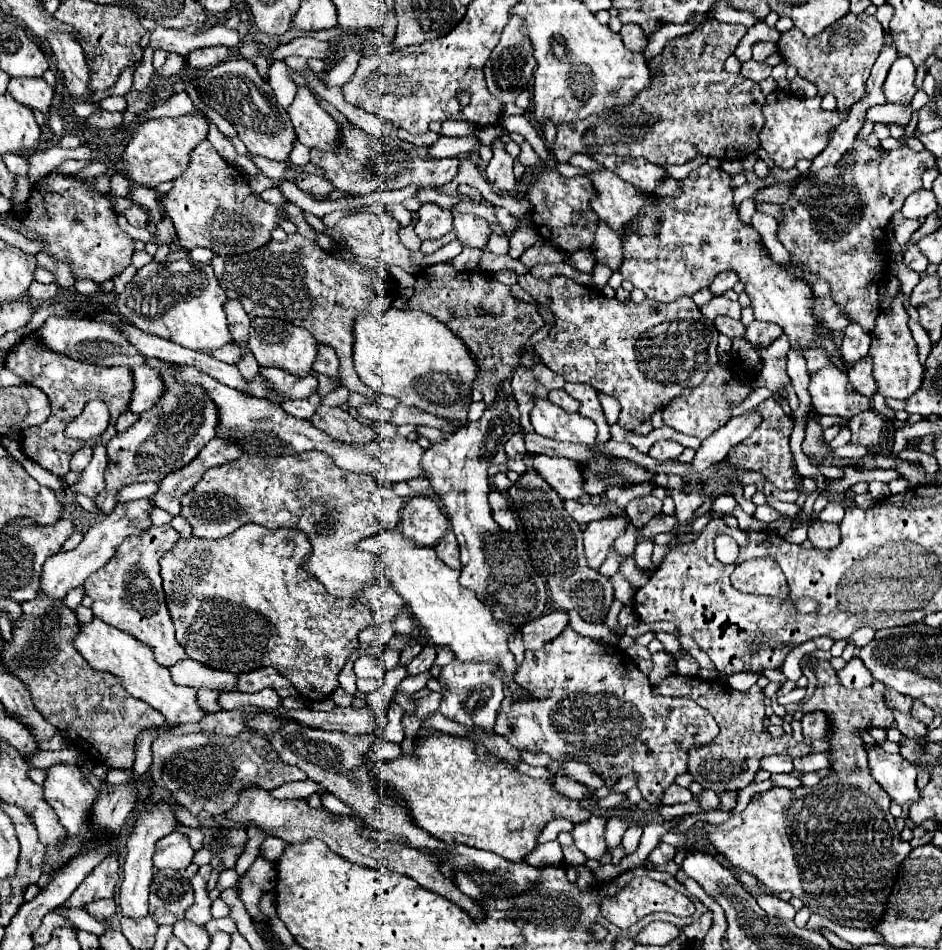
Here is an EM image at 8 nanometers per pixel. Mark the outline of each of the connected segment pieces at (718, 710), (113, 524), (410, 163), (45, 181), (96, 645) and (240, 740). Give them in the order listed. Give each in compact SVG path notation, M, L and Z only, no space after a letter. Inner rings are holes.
M668 675L664 677L658 685L652 687L652 695L674 695L674 697L688 697L694 699L700 707L708 709L712 713L712 717L716 719L716 723L720 725L720 733L718 737L702 747L692 747L688 751L688 773L694 777L696 783L700 783L706 789L712 789L716 793L722 791L732 791L732 789L744 789L746 785L750 785L754 781L754 775L760 771L760 759L772 753L780 753L780 747L784 745L784 753L792 755L792 757L800 757L806 753L812 753L812 745L806 747L804 743L796 743L794 737L790 735L782 735L782 737L772 737L766 727L764 727L764 691L754 685L750 687L746 693L736 691L732 687L728 687L728 683L720 681L720 679L700 679L700 677L684 677L684 675Z
M138 499L138 501L130 501L130 503L118 503L110 515L102 517L84 535L82 543L76 549L60 551L60 553L48 557L48 561L44 563L44 569L42 569L42 579L40 579L38 595L46 595L50 599L64 599L70 589L84 585L88 575L98 571L104 563L108 563L110 557L114 557L116 545L120 545L120 541L124 537L142 533L144 529L150 527L150 517L148 517L150 509L152 509L152 505L150 505L148 499Z
M354 125L342 127L344 141L336 153L314 153L312 163L326 171L326 179L338 189L350 195L370 195L378 189L404 189L408 185L422 187L442 187L450 183L460 167L460 161L454 159L430 159L428 147L416 147L400 139L384 139L384 147L376 147L374 137L366 135Z
M50 173L46 177L42 177L38 183L34 183L30 199L26 201L26 211L20 213L12 213L14 221L8 223L10 229L18 231L20 235L28 237L28 239L40 239L46 241L46 249L44 253L60 259L60 261L68 261L72 263L72 269L76 273L76 277L80 279L92 279L96 283L104 283L116 275L120 275L132 259L134 253L134 239L130 239L118 225L118 215L108 199L106 193L100 193L94 189L94 179L76 179L74 175L66 175L66 173Z
M94 617L90 623L78 625L78 635L74 637L74 647L88 661L94 671L108 671L120 679L120 685L134 697L148 703L152 709L160 711L166 717L166 725L180 723L196 723L206 713L196 703L196 691L188 687L180 687L172 681L166 667L154 661L152 651L146 645L140 645L132 635L124 631L116 631L102 619Z
M160 733L152 743L152 755L150 783L168 789L174 803L184 805L198 819L212 819L226 813L236 805L244 789L274 789L290 781L308 779L304 771L280 761L272 745L254 733L240 733L236 737L206 733L178 737Z

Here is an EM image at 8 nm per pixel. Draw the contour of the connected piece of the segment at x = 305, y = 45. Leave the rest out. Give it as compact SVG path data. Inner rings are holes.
M302 37L302 39L294 39L294 41L272 51L272 57L278 59L278 61L284 61L290 55L298 55L298 57L304 57L304 59L326 59L328 43L314 41L310 37Z

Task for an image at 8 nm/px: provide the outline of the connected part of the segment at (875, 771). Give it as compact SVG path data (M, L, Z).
M872 747L868 749L868 767L874 781L898 805L906 801L916 803L920 799L920 791L916 789L916 767L908 765L900 753L886 753L880 747Z

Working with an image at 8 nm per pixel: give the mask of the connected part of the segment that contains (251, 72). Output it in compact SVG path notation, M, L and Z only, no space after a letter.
M230 59L212 69L196 71L196 75L188 75L186 79L176 81L170 89L170 95L180 93L186 81L192 81L196 85L200 99L208 109L222 115L238 131L238 139L246 145L250 155L260 155L270 161L288 161L296 141L294 127L286 109L278 105L272 87L258 75L252 61Z

